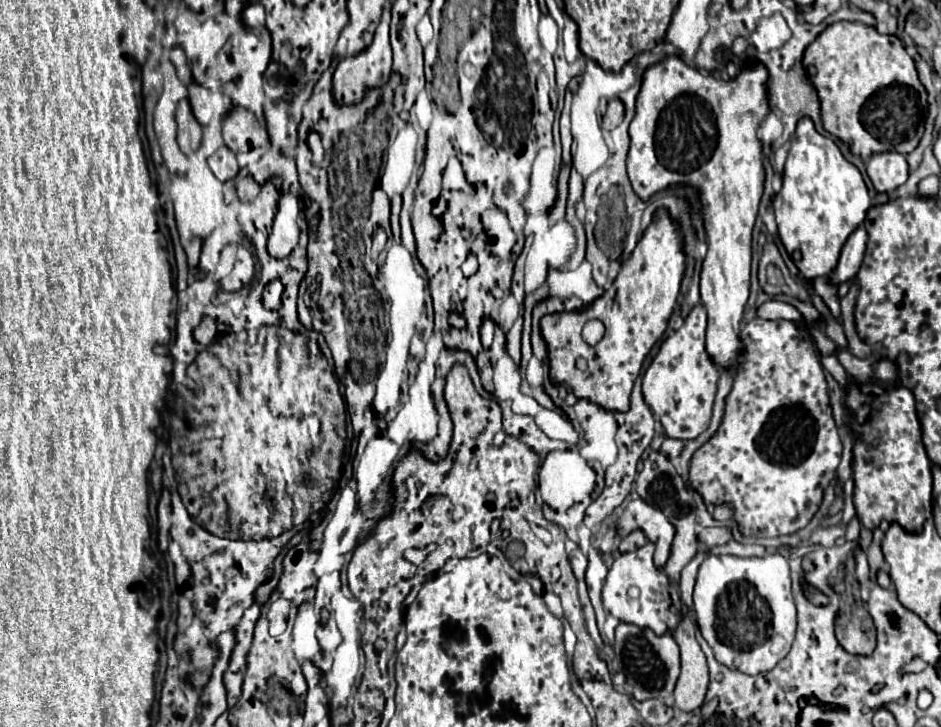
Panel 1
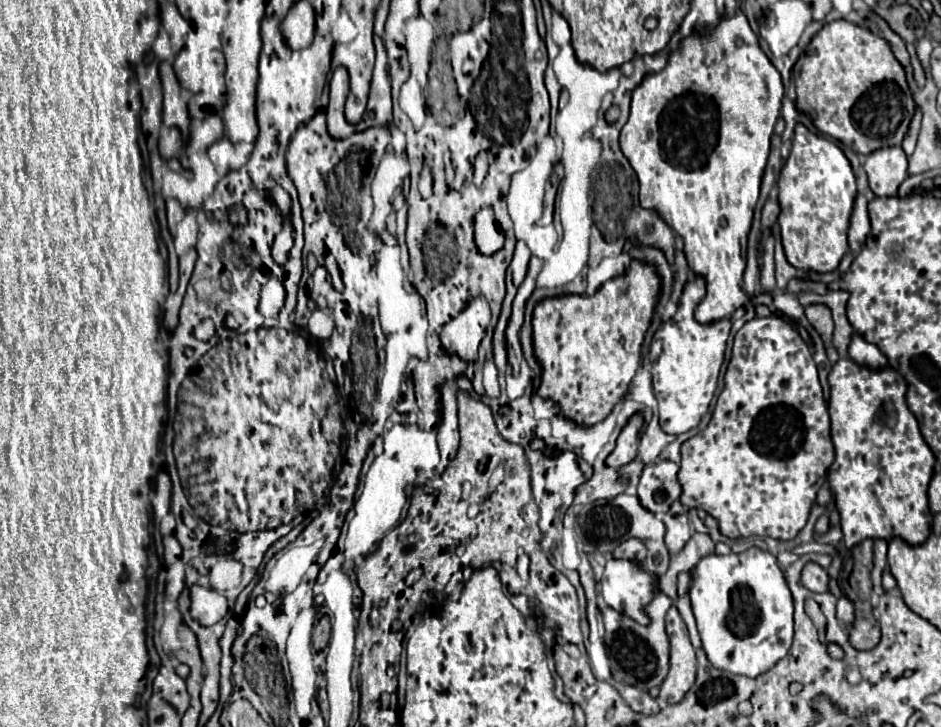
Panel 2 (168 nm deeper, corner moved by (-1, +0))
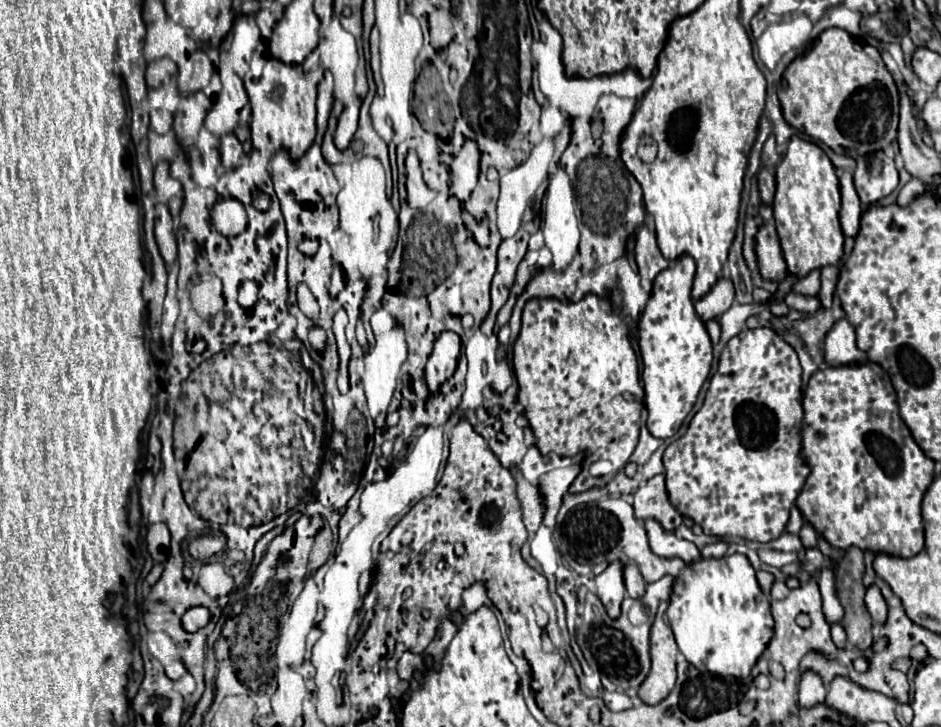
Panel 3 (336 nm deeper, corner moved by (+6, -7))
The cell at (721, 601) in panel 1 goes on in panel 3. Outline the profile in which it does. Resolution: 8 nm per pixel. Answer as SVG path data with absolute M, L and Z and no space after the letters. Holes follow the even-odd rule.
M733 554L717 560L701 558L695 564L687 564L685 570L675 578L667 618L673 628L677 646L685 654L689 664L719 677L729 676L739 680L747 680L751 668L757 664L759 656L763 656L767 644L771 642L775 626L771 604L763 594L757 582L757 572L745 554Z

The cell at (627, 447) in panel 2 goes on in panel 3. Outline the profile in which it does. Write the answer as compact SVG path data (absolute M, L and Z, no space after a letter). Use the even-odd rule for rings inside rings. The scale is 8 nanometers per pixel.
M587 294L581 302L529 300L523 308L521 334L513 348L513 370L519 382L517 398L525 406L525 416L533 428L541 454L557 452L559 456L573 456L579 452L593 452L593 456L585 458L581 474L571 484L571 494L605 486L629 462L639 438L639 416L645 394L643 387L639 386L637 356L631 348L628 328L613 307L609 298L597 294ZM597 460L609 460L615 472L603 478L593 478L589 466Z

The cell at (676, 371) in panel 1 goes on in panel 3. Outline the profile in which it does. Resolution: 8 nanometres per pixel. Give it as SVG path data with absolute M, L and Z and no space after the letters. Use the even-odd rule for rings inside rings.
M681 256L667 270L655 278L651 300L645 312L639 318L639 350L643 360L643 388L645 388L645 406L649 412L647 428L655 438L671 438L683 426L687 414L697 402L697 394L711 372L713 362L713 344L707 334L703 320L697 318L695 306L691 300L691 286L695 278L695 262L691 256Z

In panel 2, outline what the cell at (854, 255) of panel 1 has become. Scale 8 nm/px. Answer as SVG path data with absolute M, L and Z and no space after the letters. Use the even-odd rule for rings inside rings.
M858 193L854 199L854 209L850 217L848 229L848 243L852 253L858 253L870 233L870 219L868 219L868 199L864 193Z

